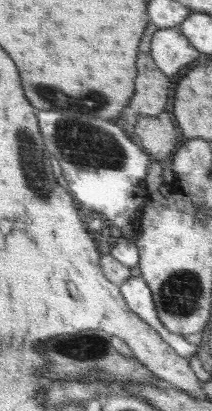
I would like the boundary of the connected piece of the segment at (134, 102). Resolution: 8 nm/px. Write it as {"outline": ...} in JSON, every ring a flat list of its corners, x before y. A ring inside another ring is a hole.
{"outline":[[138,56,137,93,129,102,130,108,139,115,160,115,168,106,168,90,170,82,153,57]]}

